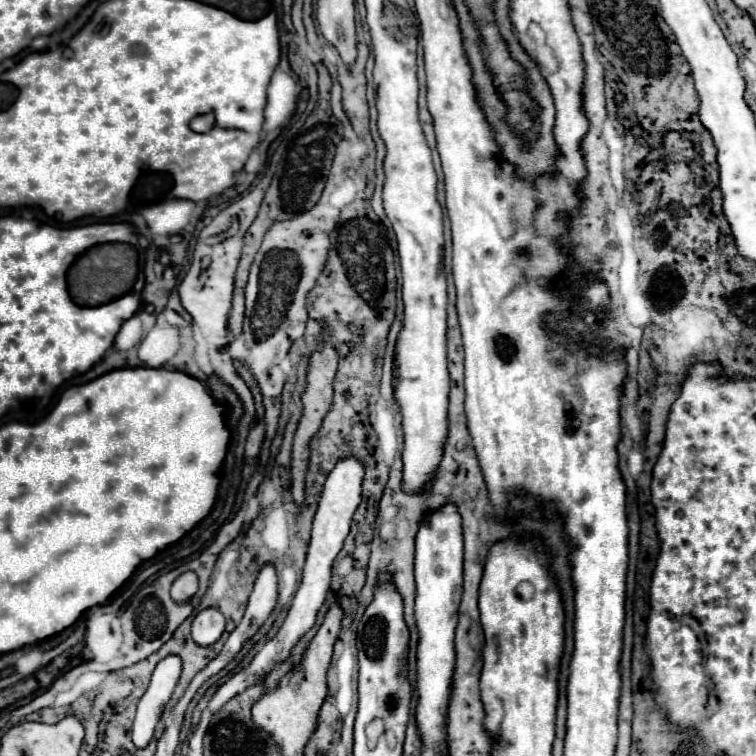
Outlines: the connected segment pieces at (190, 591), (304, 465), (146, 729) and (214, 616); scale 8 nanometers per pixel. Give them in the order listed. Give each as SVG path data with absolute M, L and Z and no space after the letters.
M188 571L188 573L182 573L182 575L172 583L170 595L172 595L174 601L178 601L178 603L186 603L196 591L198 591L198 577L196 577L196 573Z
M324 345L322 351L314 353L308 365L308 389L302 395L304 403L304 415L300 419L300 425L294 435L294 449L292 449L292 497L296 505L304 503L304 477L308 469L308 457L310 457L310 441L322 427L322 419L330 411L332 405L332 395L334 395L334 377L336 377L336 365L338 365L338 355L332 345Z
M168 655L156 665L152 673L152 681L146 693L142 695L142 699L138 701L138 709L132 725L132 741L136 749L148 747L156 731L156 725L160 721L160 715L178 683L180 671L182 671L182 659L176 655Z
M204 609L192 621L192 639L196 645L210 647L224 633L224 615L218 609Z

